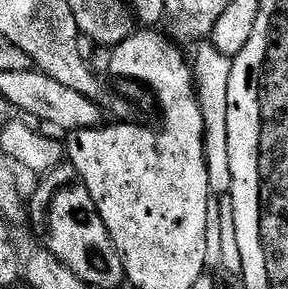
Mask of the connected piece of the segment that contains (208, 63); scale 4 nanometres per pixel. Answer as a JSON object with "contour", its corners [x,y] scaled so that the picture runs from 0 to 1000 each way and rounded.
{"contour":[[[726,142],[705,145],[684,176],[667,256],[688,360],[708,405],[708,529],[722,571],[722,640],[733,678],[795,678],[806,654],[806,557],[792,557],[792,280],[806,266],[806,204],[802,194],[753,176]]]}

